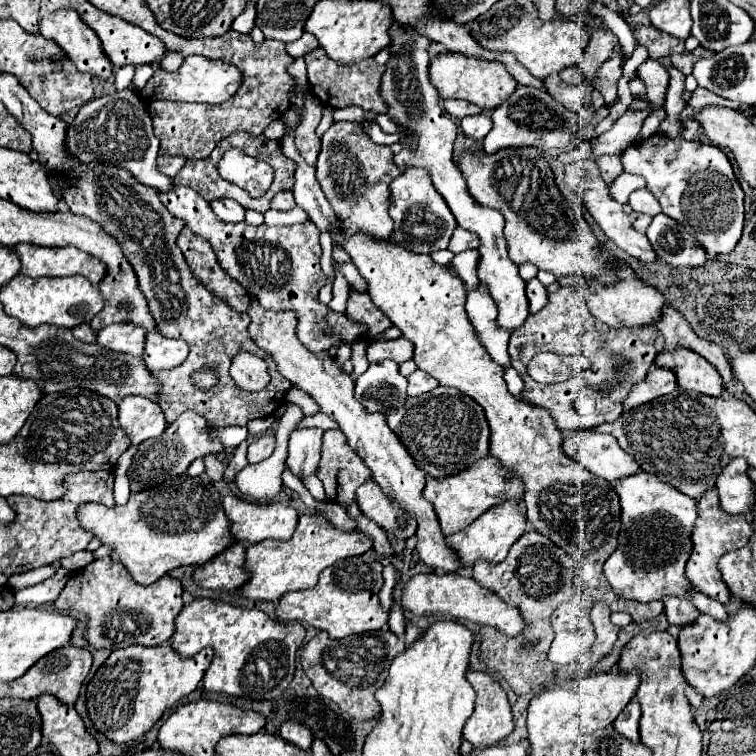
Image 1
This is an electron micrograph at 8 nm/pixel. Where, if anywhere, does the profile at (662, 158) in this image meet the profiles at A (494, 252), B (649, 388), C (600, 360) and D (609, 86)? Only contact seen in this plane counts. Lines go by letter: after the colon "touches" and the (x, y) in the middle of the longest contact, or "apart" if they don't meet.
A: apart
B: apart
C: apart
D: apart

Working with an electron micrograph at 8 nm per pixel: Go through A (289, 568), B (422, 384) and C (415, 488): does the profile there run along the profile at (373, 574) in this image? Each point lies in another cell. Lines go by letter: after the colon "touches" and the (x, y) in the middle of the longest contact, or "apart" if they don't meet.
A: touches (321, 571)
B: apart
C: apart

